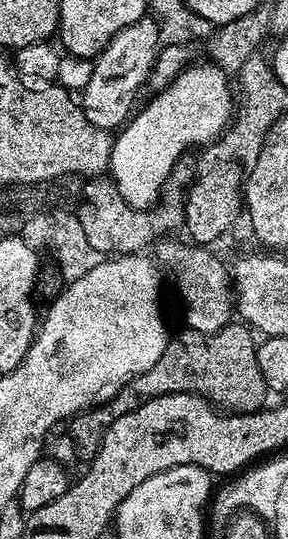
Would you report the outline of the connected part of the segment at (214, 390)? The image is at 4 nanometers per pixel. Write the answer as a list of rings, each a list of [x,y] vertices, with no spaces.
[[[232,324],[212,334],[183,328],[176,338],[174,335],[168,341],[161,360],[157,360],[149,372],[126,382],[108,402],[100,402],[70,419],[71,442],[76,452],[83,460],[94,458],[109,424],[113,424],[117,416],[125,416],[125,412],[137,408],[140,402],[148,402],[162,394],[197,394],[232,414],[251,414],[264,409],[268,405],[269,391],[261,368],[257,368],[256,345],[256,335],[243,324]]]

